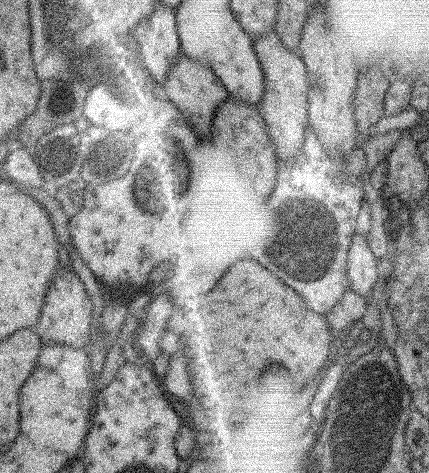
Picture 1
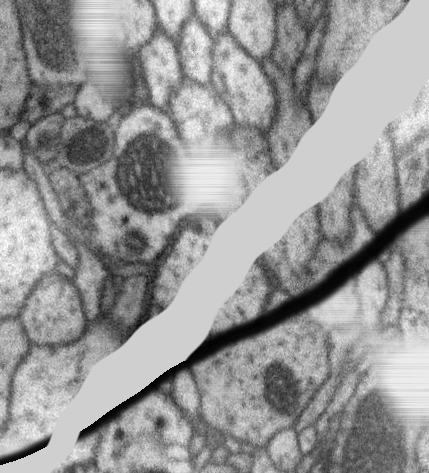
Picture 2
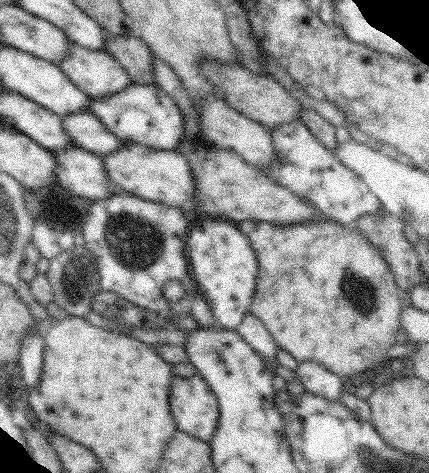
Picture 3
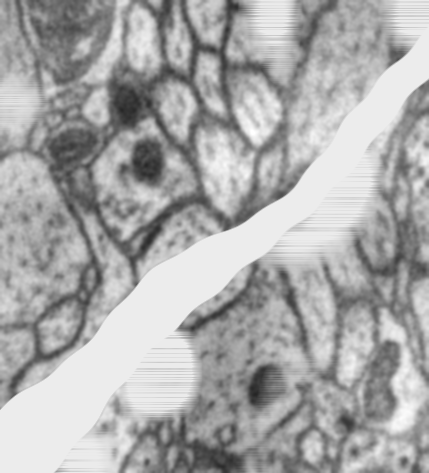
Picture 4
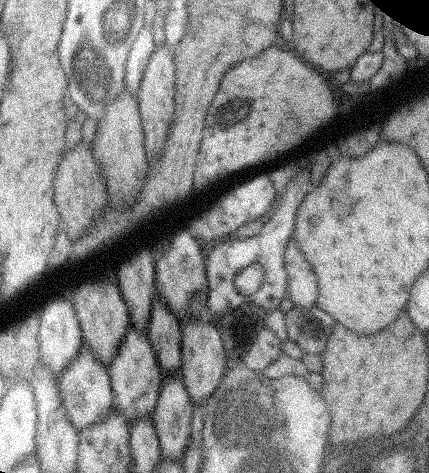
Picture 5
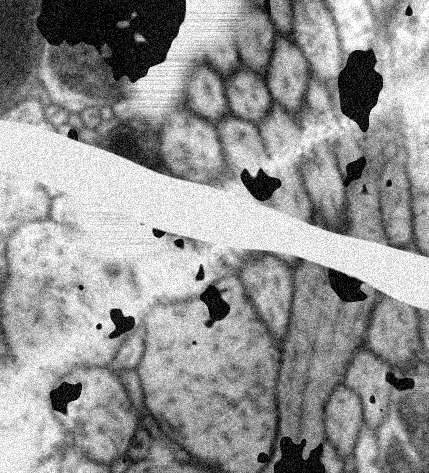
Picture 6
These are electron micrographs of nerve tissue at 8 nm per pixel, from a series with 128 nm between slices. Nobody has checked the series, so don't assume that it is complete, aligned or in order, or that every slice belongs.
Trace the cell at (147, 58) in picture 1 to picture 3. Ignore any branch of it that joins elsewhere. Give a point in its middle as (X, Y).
(82, 172)

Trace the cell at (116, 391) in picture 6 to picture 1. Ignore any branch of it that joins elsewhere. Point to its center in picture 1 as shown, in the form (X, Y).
(67, 320)

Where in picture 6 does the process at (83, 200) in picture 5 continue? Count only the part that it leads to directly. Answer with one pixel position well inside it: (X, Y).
(393, 334)

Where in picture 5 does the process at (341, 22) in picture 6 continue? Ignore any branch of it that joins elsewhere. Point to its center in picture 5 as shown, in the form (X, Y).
(12, 432)

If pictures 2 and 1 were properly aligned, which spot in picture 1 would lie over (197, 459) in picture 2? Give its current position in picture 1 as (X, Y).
(183, 458)

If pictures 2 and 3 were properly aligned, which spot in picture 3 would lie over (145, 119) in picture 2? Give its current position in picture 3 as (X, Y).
(89, 209)

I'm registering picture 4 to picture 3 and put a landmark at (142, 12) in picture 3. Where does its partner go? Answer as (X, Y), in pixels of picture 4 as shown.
(324, 21)

